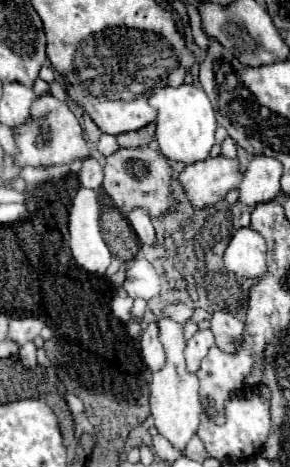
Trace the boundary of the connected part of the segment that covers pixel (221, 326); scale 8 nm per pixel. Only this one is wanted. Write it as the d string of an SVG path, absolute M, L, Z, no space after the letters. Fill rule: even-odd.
M217 311L211 317L211 331L215 335L215 345L219 349L225 349L225 353L233 353L233 349L237 349L237 345L241 343L245 325L233 315Z

